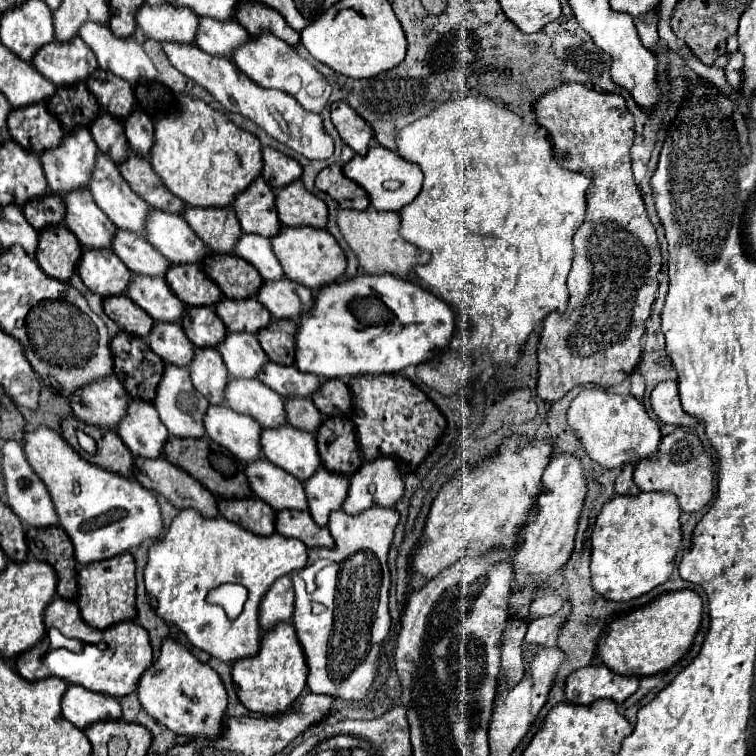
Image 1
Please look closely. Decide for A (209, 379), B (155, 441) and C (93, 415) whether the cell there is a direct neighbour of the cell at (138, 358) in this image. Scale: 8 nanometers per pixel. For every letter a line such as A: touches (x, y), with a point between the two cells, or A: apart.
A: apart
B: touches (140, 398)
C: touches (122, 383)

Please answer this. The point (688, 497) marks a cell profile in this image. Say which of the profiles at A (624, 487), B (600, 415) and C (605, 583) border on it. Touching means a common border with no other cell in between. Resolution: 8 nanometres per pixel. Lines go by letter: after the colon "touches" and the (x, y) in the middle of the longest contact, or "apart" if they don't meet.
A: touches (633, 479)
B: touches (656, 458)
C: touches (667, 492)

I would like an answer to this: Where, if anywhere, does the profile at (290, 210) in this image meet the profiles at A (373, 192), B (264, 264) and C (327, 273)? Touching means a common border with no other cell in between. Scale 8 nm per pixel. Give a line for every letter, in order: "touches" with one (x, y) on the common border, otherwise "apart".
A: apart
B: apart
C: touches (303, 224)

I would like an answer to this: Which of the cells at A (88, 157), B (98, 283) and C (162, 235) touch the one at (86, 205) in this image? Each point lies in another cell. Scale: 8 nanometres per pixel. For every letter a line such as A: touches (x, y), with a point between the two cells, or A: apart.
A: touches (75, 188)
B: touches (95, 248)
C: apart

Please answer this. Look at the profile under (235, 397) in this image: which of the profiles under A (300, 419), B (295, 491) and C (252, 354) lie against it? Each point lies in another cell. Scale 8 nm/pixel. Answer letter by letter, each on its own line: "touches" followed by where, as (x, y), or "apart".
A: touches (284, 410)
B: apart
C: touches (243, 377)

